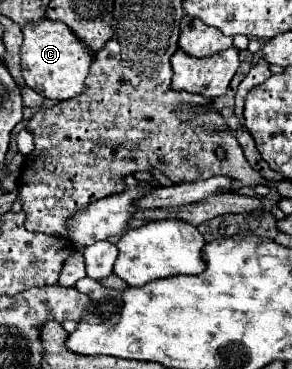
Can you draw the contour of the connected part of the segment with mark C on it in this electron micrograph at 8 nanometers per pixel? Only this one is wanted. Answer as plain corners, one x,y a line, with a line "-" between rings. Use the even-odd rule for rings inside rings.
50,19
28,23
22,31
24,31
24,43
20,47
20,65
26,87
54,101
64,101
82,93
84,79
88,75
90,63
94,61
94,55
90,55
86,47
78,43
78,37
64,23

